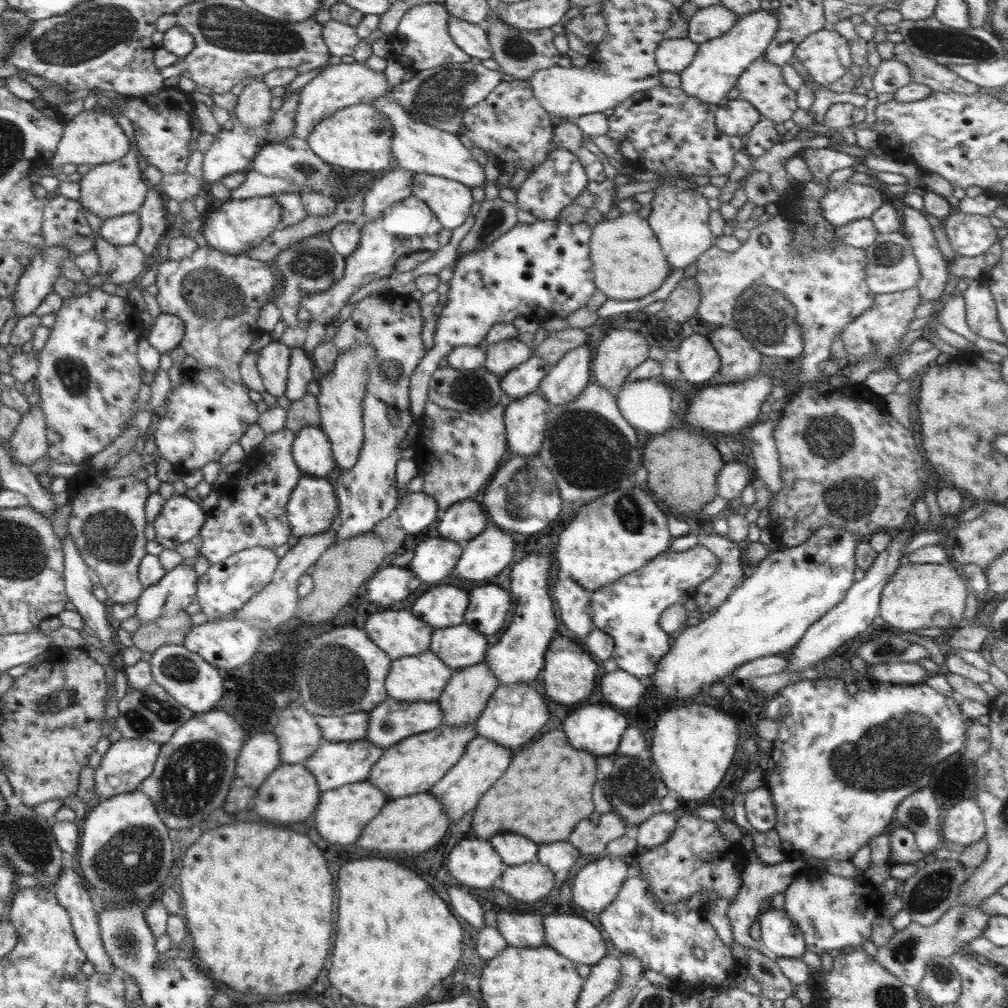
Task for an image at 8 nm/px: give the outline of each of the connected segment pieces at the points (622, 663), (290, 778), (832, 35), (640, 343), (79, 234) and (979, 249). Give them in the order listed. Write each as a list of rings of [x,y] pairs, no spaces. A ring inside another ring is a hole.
[[[700,544],[682,552],[668,548],[663,553],[656,555],[656,558],[652,558],[640,569],[589,593],[589,606],[593,612],[592,622],[594,622],[594,626],[598,630],[612,636],[615,646],[613,659],[616,660],[616,665],[620,670],[624,670],[624,672],[632,674],[636,678],[651,676],[656,671],[656,663],[660,661],[660,657],[666,656],[671,643],[674,641],[674,636],[669,635],[660,627],[659,620],[662,612],[674,604],[684,605],[688,600],[693,599],[696,590],[700,587],[700,583],[703,583],[714,574],[716,565],[718,565],[718,558],[708,548],[704,548]]]
[[[281,763],[258,787],[249,808],[266,822],[294,824],[294,822],[302,822],[302,820],[310,818],[316,811],[318,801],[320,801],[320,786],[318,786],[316,778],[312,776],[312,772],[303,764]]]
[[[836,30],[810,34],[794,54],[818,84],[828,86],[853,66],[850,46]]]
[[[612,330],[593,350],[593,381],[604,388],[626,382],[628,373],[648,360],[648,342],[634,330]]]
[[[59,193],[42,209],[42,238],[46,246],[64,246],[70,258],[95,251],[94,234],[79,201]]]
[[[956,209],[942,220],[947,239],[958,256],[976,257],[985,254],[997,242],[997,223],[980,214],[966,214]]]

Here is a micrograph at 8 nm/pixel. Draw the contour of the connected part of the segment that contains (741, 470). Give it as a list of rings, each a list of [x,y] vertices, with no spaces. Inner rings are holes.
[[[725,463],[717,474],[717,496],[724,501],[740,497],[744,488],[752,482],[751,472],[740,464]]]

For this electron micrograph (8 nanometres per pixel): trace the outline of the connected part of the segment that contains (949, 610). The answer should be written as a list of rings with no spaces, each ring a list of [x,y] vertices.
[[[907,561],[892,575],[890,582],[886,583],[881,593],[879,616],[886,622],[886,627],[893,630],[912,631],[920,628],[946,628],[961,625],[964,618],[965,599],[968,588],[965,584],[965,574],[952,562],[943,564],[918,565]]]

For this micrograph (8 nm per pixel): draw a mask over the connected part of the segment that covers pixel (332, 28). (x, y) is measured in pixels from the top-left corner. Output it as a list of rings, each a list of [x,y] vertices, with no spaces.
[[[333,19],[323,24],[322,35],[330,55],[341,58],[354,55],[356,46],[361,42],[354,27]]]

